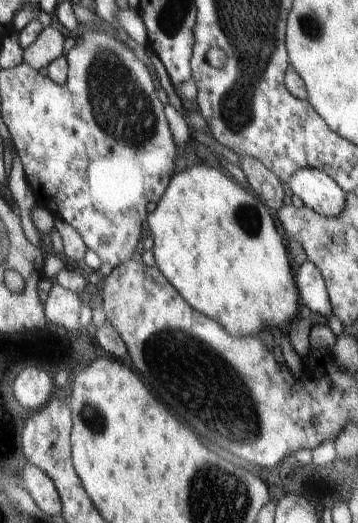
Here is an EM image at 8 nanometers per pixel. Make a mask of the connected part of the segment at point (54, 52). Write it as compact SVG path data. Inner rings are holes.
M46 27L40 36L23 50L23 60L30 68L45 72L47 66L64 54L66 39L56 28Z

